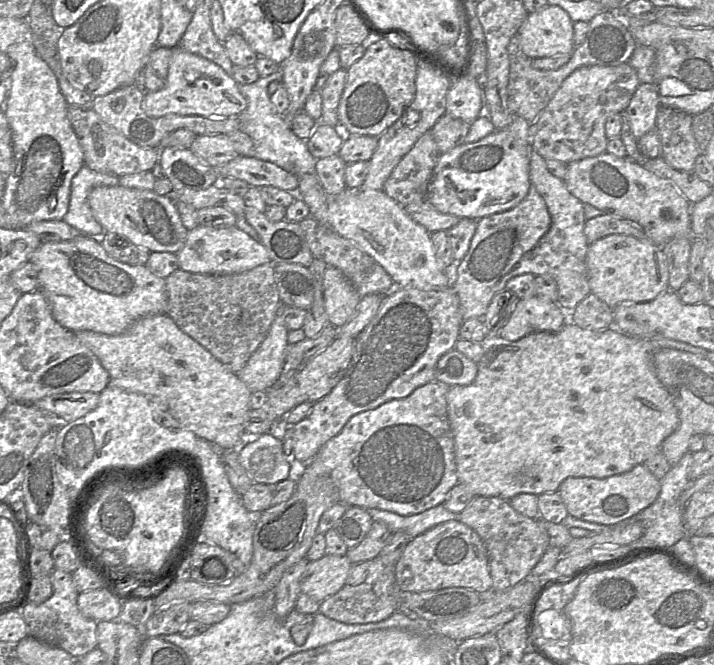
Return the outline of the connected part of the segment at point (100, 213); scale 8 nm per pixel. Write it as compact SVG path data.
M120 185L100 186L92 189L88 196L88 204L94 218L105 232L122 235L148 252L176 254L185 245L189 230L182 224L175 203L168 195Z

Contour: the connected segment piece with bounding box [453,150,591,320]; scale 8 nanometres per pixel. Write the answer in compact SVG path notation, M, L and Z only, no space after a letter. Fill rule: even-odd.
M532 150L529 166L530 188L527 196L512 209L477 220L477 228L469 250L457 267L456 280L453 284L459 298L463 320L482 318L493 296L506 290L506 284L512 277L524 273L535 276L551 275L557 283L557 303L566 312L573 310L591 293L586 266L589 243L584 234L586 222L584 204L568 191L563 180L548 171L545 159L535 150Z

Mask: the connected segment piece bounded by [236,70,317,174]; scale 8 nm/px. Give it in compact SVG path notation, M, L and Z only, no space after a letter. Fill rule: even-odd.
M279 70L251 84L240 85L239 90L247 101L247 107L236 116L239 130L247 134L254 143L254 158L276 164L292 174L316 173L317 159L309 152L306 141L298 138L290 128L291 117L277 113L268 95L268 85L272 81L282 82Z

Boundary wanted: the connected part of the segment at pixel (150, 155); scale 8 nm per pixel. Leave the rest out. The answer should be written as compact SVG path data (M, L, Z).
M69 106L68 118L79 139L85 165L96 172L123 176L151 171L159 161L160 150L143 148L131 142L116 129L106 124L93 109L85 110Z

